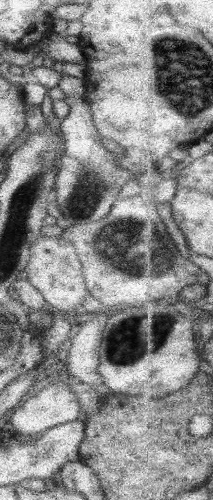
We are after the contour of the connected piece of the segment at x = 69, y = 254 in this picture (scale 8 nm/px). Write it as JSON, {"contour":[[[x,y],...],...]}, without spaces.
{"contour":[[[60,236],[56,237],[41,237],[30,246],[30,257],[28,263],[23,269],[26,274],[26,281],[42,296],[43,301],[49,307],[56,307],[62,309],[61,313],[64,315],[71,315],[68,309],[72,309],[74,305],[82,305],[84,297],[88,295],[87,288],[83,280],[83,271],[78,256],[76,255],[74,246]]]}

